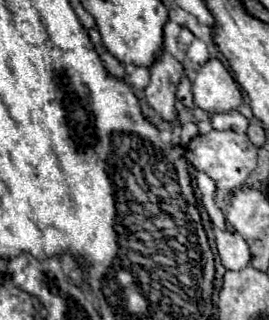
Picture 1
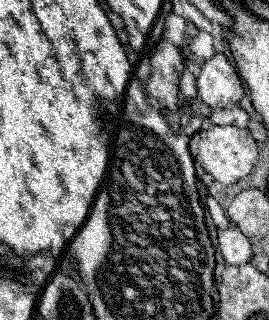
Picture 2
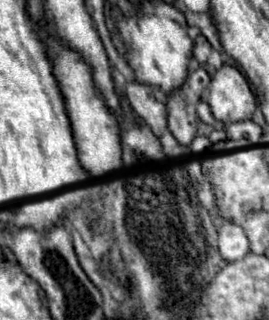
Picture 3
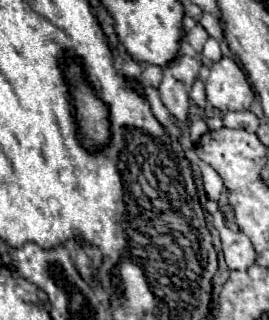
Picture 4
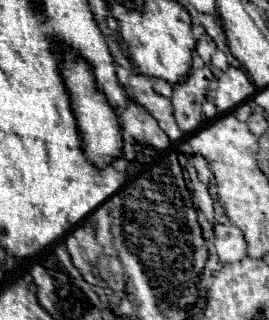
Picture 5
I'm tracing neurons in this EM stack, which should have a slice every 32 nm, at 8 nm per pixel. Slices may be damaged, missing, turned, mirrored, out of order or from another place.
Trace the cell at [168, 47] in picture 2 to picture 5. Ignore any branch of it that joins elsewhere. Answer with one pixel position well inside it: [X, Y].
[188, 97]

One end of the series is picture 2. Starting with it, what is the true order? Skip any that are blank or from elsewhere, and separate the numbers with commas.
2, 1, 4, 5, 3

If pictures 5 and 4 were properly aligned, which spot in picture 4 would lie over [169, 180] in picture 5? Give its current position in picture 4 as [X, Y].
[176, 189]

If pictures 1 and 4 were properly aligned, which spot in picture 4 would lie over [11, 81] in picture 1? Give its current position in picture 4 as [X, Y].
[24, 72]

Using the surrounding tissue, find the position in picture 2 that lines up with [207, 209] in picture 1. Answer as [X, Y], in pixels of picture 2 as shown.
[206, 203]

